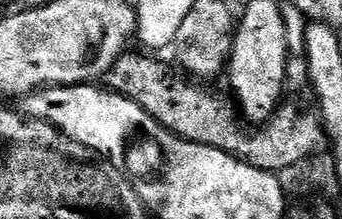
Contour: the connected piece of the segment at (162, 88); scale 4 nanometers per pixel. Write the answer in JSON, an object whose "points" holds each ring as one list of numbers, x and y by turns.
{"points":[[132,50,126,51,115,61,114,65,104,75,104,85,112,92,117,92,126,98,135,101,138,107,150,118,162,125,168,131,176,134,184,141,205,144,216,147,218,150,238,157,239,136,233,130,233,123,239,120,236,105,219,94,205,94,204,90,193,84,185,82,186,75,179,71,173,64,165,64,155,60,152,55,140,52,137,54]]}

